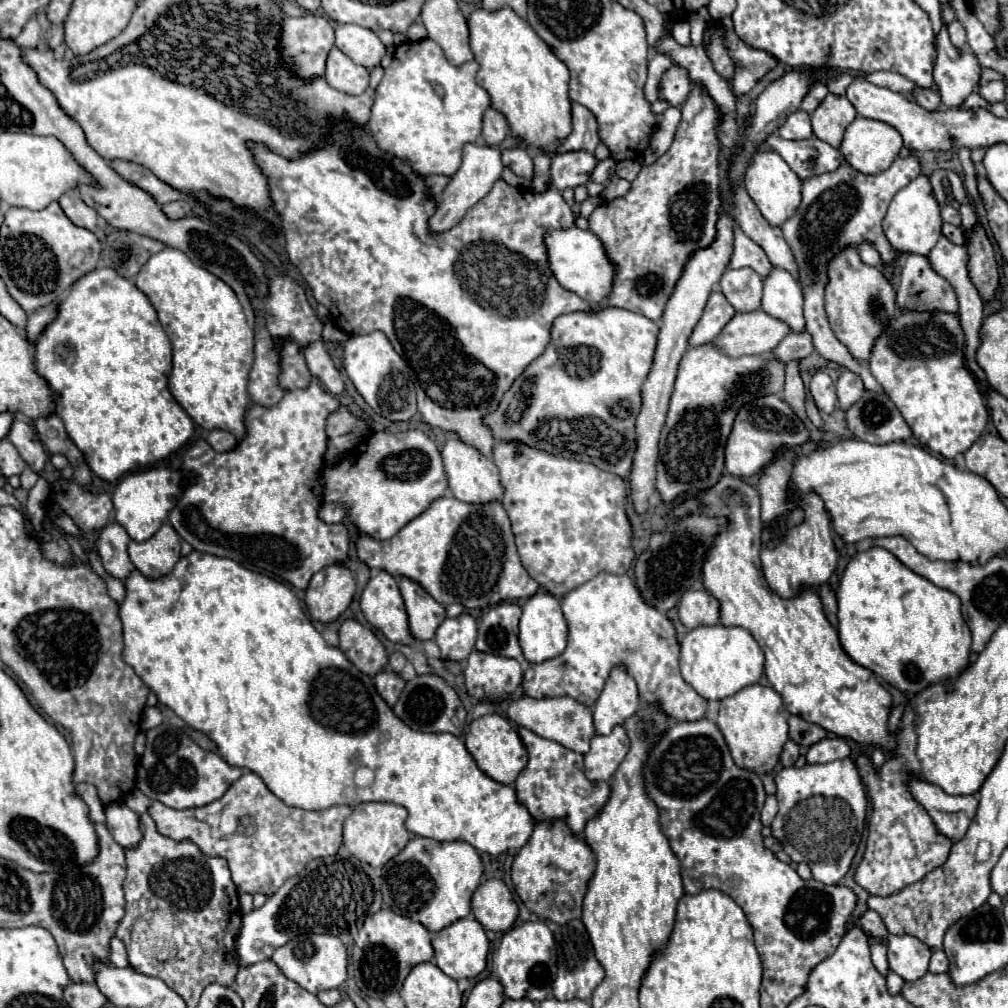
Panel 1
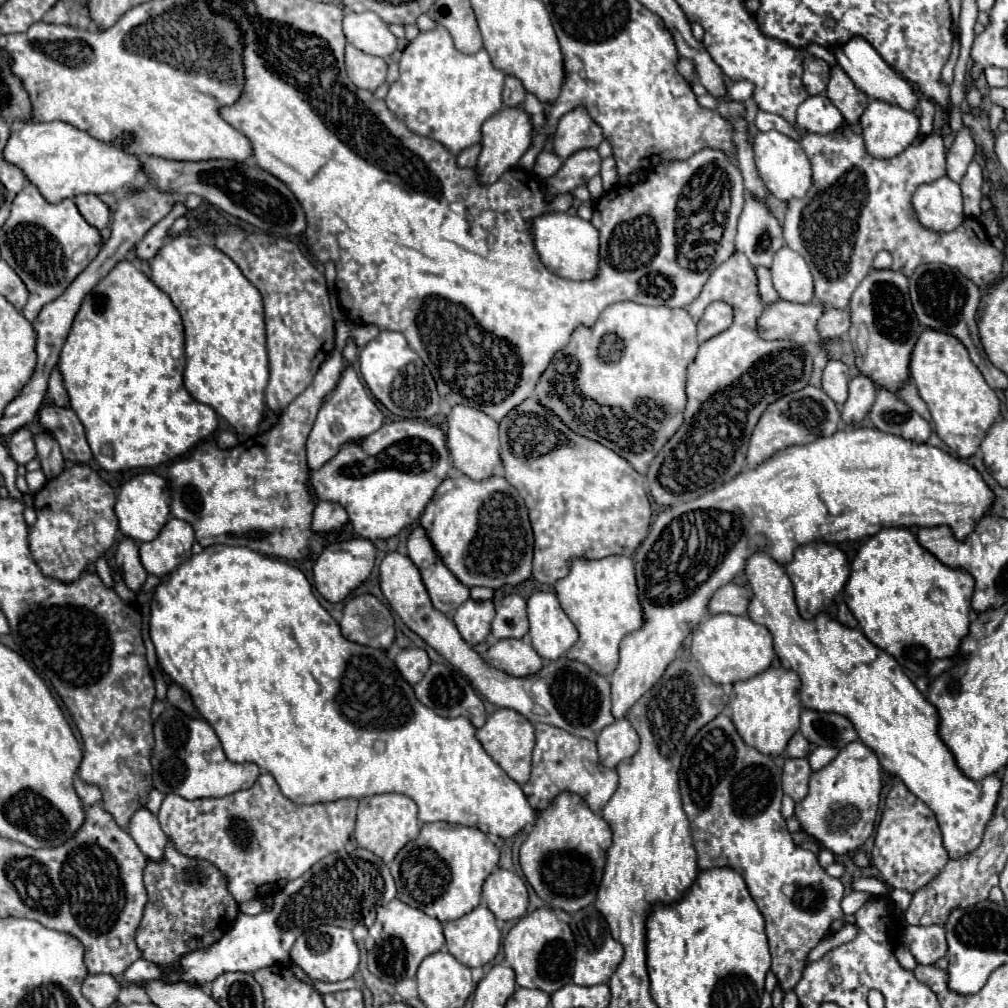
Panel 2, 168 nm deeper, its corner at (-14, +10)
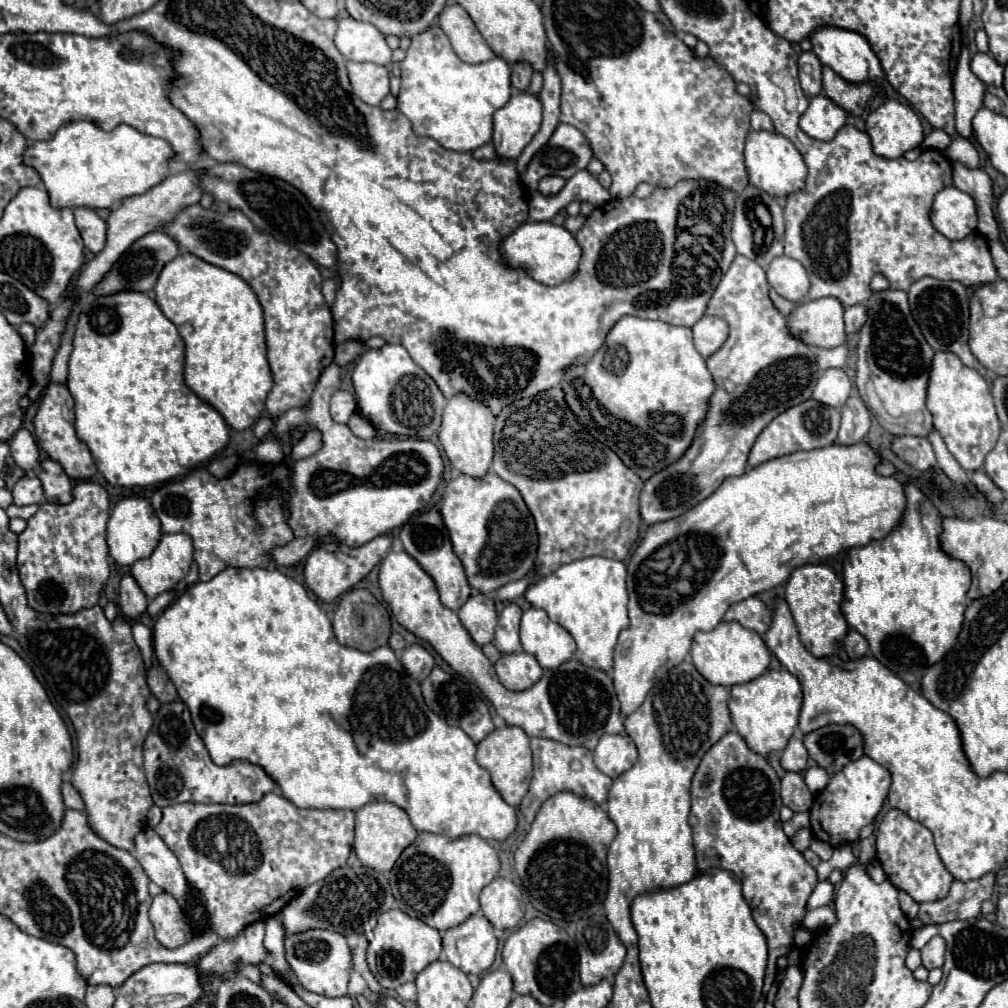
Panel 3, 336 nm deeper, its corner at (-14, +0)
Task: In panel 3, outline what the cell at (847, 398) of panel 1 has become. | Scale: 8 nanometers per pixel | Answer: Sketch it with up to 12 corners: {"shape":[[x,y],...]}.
{"shape":[[860,397],[842,407],[840,445],[856,445],[870,429]]}

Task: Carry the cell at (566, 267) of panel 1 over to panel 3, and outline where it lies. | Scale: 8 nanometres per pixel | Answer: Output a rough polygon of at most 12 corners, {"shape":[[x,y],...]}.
{"shape":[[526,221],[500,243],[504,265],[558,285],[582,249],[550,221]]}

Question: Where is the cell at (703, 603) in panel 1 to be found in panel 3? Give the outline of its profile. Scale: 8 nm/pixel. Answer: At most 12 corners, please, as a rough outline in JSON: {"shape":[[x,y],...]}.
{"shape":[[758,597],[734,603],[724,621],[764,635],[772,611]]}

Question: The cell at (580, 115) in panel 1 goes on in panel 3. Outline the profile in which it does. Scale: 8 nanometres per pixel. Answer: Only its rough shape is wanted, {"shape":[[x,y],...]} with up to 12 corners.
{"shape":[[560,123],[520,181],[534,193],[542,177],[570,179],[592,151],[576,127]]}

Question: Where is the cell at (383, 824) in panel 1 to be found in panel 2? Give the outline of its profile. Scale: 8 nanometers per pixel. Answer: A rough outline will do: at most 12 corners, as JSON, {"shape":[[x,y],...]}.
{"shape":[[410,797],[360,799],[354,837],[390,863],[420,833]]}

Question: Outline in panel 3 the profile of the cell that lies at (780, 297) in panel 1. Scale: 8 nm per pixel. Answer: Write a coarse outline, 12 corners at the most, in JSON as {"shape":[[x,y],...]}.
{"shape":[[774,257],[770,287],[784,299],[804,301],[808,273],[796,259]]}

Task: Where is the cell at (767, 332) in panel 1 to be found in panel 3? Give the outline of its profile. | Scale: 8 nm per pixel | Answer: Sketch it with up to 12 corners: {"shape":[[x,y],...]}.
{"shape":[[804,301],[788,319],[806,345],[846,343],[844,305]]}

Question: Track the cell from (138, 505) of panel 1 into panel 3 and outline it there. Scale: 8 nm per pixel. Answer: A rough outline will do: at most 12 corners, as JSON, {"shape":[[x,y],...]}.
{"shape":[[146,499],[112,509],[106,543],[116,565],[150,557],[160,523]]}

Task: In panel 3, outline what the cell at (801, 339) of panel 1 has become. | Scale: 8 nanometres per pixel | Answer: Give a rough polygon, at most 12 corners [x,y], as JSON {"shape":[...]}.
{"shape":[[864,303],[844,313],[846,333],[858,333],[868,319]]}

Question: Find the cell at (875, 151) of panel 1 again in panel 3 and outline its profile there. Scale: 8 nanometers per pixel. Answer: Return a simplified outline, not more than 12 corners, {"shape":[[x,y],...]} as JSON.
{"shape":[[886,99],[868,115],[874,153],[902,157],[924,139],[914,109]]}

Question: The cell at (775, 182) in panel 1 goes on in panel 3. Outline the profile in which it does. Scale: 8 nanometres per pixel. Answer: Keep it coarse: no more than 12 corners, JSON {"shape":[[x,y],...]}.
{"shape":[[774,131],[746,135],[750,185],[774,197],[802,187],[806,163]]}

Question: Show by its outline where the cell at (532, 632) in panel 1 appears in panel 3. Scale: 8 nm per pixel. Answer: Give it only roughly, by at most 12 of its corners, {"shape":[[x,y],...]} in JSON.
{"shape":[[542,609],[520,621],[522,649],[544,669],[566,663],[576,641]]}

